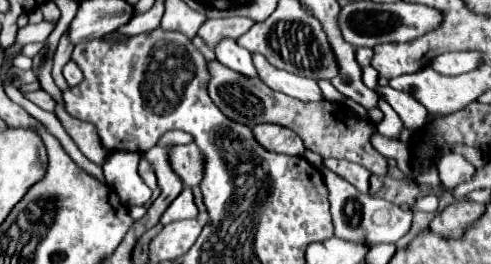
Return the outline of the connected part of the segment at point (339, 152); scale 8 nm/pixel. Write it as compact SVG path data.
M218 61L208 63L210 69L210 85L208 93L214 101L214 105L230 119L248 127L260 125L260 123L274 123L292 129L302 141L304 147L318 153L320 157L334 157L334 159L346 159L352 163L358 163L366 167L374 175L386 175L388 171L388 159L382 157L372 145L370 135L376 131L376 127L368 121L358 119L352 111L338 103L320 101L320 103L302 103L298 99L292 99L288 95L282 95L278 91L272 91L266 87L260 79L250 79L246 75L240 75L228 67L224 67Z

